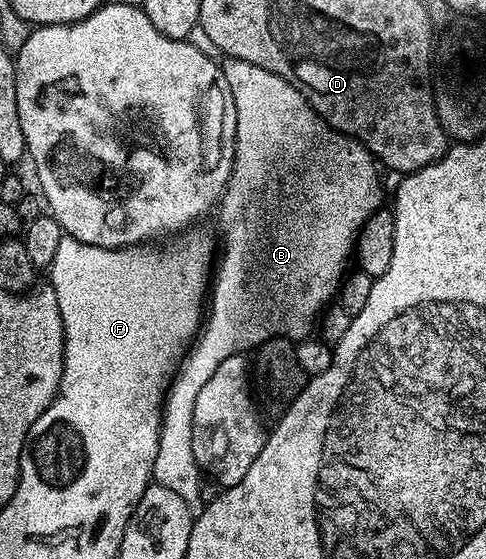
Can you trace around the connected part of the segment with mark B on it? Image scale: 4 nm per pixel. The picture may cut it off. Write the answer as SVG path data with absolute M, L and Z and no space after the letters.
M227 58L222 61L221 67L225 74L225 82L229 82L229 94L233 94L233 106L237 106L235 161L227 189L223 192L223 199L217 205L219 228L223 231L223 248L221 244L221 255L218 257L217 267L213 272L213 283L209 288L209 303L205 308L205 319L199 329L199 335L195 337L191 347L183 355L183 361L180 362L172 379L171 387L167 389L167 398L163 405L163 425L159 431L159 453L155 459L155 475L153 477L154 483L165 486L165 490L173 490L173 494L185 498L185 502L193 514L202 512L205 505L217 502L220 493L220 489L211 482L207 482L203 488L202 482L199 481L201 473L193 458L193 406L197 406L197 394L201 394L201 386L205 386L205 382L209 382L210 376L217 371L217 366L221 366L221 362L225 362L225 358L258 350L268 340L274 340L278 336L292 342L306 337L310 333L307 331L310 328L312 331L316 327L324 309L336 299L339 285L343 283L343 277L348 275L347 260L349 264L355 251L355 240L359 237L361 226L365 226L367 219L384 203L383 188L379 185L380 169L377 167L375 157L359 141L352 140L344 132L339 132L330 124L325 123L315 113L311 103L292 84L285 82L285 78L281 78L261 66L253 66L253 62L245 62L244 60Z

